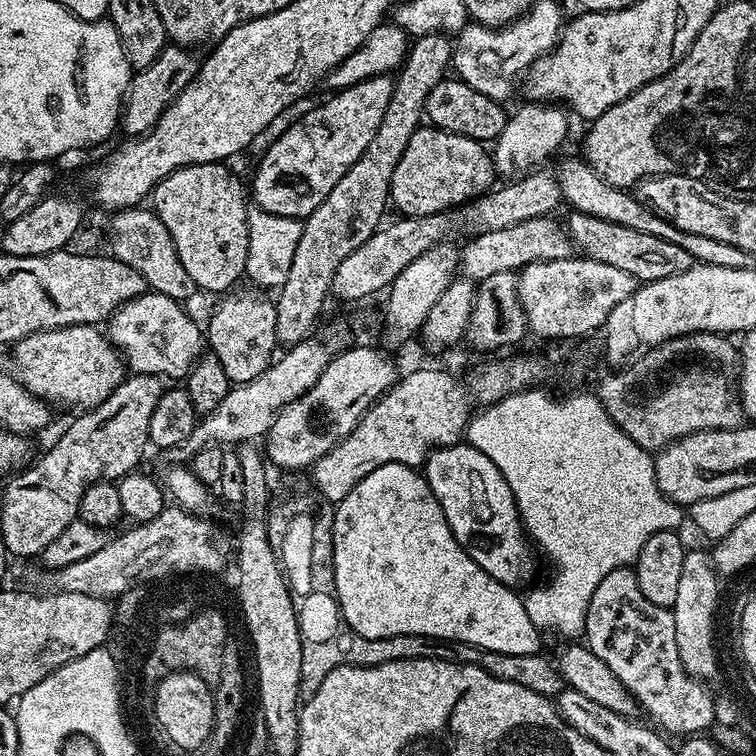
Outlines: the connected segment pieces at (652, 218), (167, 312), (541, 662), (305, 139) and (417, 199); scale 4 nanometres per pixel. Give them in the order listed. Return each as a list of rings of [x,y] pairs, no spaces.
[[[583,159],[564,160],[558,167],[563,203],[573,212],[590,214],[594,218],[602,218],[606,222],[618,222],[618,226],[630,226],[630,230],[642,230],[642,234],[654,234],[654,238],[666,238],[666,242],[675,242],[682,246],[693,261],[714,266],[730,266],[731,268],[753,267],[754,258],[746,250],[738,250],[738,246],[726,246],[726,242],[718,242],[715,238],[705,238],[702,234],[686,234],[686,230],[678,230],[666,218],[658,218],[642,202],[636,200],[631,191],[610,186]]]
[[[146,290],[108,317],[107,338],[133,373],[179,381],[176,379],[179,376],[187,377],[197,360],[206,352],[205,333],[184,308],[187,307],[181,301]]]
[[[319,609],[299,611],[299,621],[301,636],[320,639],[320,644],[308,652],[308,656],[302,656],[302,660],[308,660],[308,664],[302,664],[302,674],[300,675],[301,693],[310,694],[322,686],[322,678],[330,674],[339,664],[359,664],[361,666],[371,666],[373,664],[385,664],[391,660],[417,660],[420,656],[429,656],[431,660],[449,660],[455,664],[478,664],[486,669],[490,674],[502,678],[506,682],[518,682],[518,686],[526,686],[526,690],[534,690],[538,694],[555,698],[565,691],[564,679],[557,672],[555,665],[544,654],[498,654],[497,652],[485,652],[479,648],[472,647],[471,644],[458,644],[450,640],[435,640],[432,636],[391,636],[382,639],[382,644],[360,644],[354,636],[344,636],[340,644],[324,644],[324,638],[330,636],[330,618],[321,615]]]
[[[388,74],[366,78],[354,86],[339,89],[325,104],[320,104],[317,108],[310,109],[305,116],[298,117],[265,150],[264,157],[261,158],[260,165],[252,176],[252,184],[250,180],[250,196],[255,207],[270,214],[297,218],[307,218],[311,212],[318,210],[326,194],[330,194],[330,190],[338,186],[338,178],[342,178],[342,174],[346,174],[346,170],[350,170],[350,166],[354,166],[354,162],[362,158],[366,146],[370,146],[374,134],[378,134],[378,126],[382,126],[382,116],[390,106],[393,85],[393,77]]]
[[[421,126],[410,138],[406,150],[402,150],[402,158],[398,158],[398,166],[394,166],[392,175],[392,190],[390,204],[400,211],[401,217],[433,216],[439,212],[448,212],[457,206],[463,206],[473,198],[477,198],[493,187],[492,179],[497,179],[498,173],[493,157],[483,143],[459,136],[453,132],[444,132],[435,126]]]

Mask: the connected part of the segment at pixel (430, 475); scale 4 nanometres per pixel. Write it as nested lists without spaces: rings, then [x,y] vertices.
[[[461,442],[429,452],[422,475],[434,498],[438,498],[438,506],[446,514],[446,522],[462,550],[500,584],[526,583],[532,572],[533,549],[526,543],[520,511],[516,509],[516,499],[506,478],[502,478],[502,470],[482,450]]]

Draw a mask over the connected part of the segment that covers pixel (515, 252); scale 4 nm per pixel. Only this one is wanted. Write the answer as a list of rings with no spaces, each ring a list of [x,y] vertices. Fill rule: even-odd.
[[[551,215],[530,218],[518,226],[506,226],[506,230],[490,230],[481,236],[473,235],[468,245],[463,245],[459,267],[463,275],[477,282],[490,278],[490,274],[516,272],[526,264],[538,260],[565,260],[573,255],[574,245],[565,225]]]

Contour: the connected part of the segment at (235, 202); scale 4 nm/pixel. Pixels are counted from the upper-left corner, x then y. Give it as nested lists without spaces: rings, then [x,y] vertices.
[[[217,162],[179,168],[158,184],[150,197],[156,217],[160,219],[162,226],[166,226],[166,230],[170,230],[170,238],[174,238],[174,246],[178,250],[178,256],[182,258],[182,266],[186,266],[190,278],[194,278],[197,289],[204,291],[205,288],[208,292],[227,293],[227,288],[244,276],[246,266],[250,200],[246,195],[245,181],[243,184],[228,167],[227,163]]]

